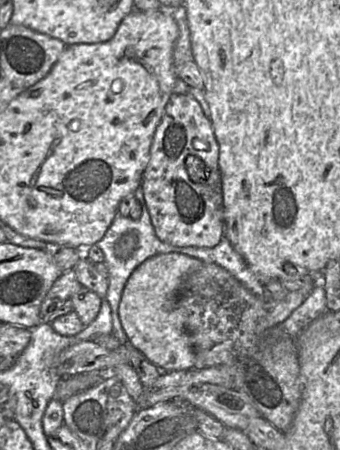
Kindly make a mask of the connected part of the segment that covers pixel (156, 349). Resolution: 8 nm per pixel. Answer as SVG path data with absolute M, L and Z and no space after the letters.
M171 252L154 255L128 278L118 308L127 342L162 372L194 368L196 354L179 300L186 278L202 266L198 259Z

